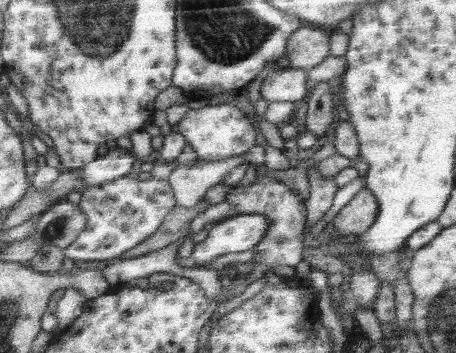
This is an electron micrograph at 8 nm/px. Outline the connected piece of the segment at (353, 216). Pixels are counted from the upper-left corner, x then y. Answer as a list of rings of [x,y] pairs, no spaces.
[[[365,187],[335,216],[332,223],[334,231],[340,237],[363,234],[377,219],[379,211],[377,197]]]

